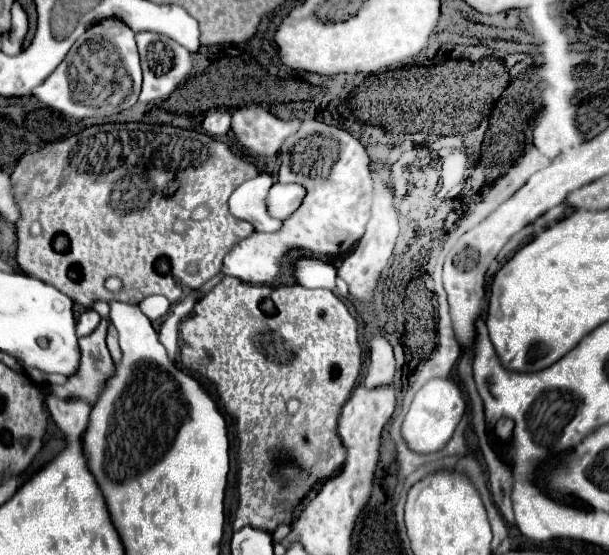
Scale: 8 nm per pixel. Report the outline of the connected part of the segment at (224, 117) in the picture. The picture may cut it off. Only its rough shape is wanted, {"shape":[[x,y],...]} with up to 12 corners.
{"shape":[[210,109],[204,115],[202,131],[222,137],[230,127],[230,111]]}

